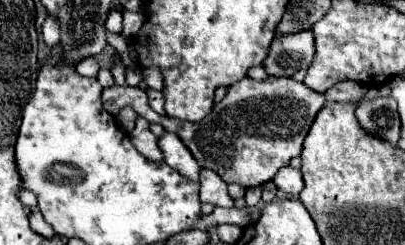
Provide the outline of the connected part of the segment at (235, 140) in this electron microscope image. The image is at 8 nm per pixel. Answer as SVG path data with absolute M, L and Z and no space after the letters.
M245 77L227 89L227 95L215 105L215 109L199 123L171 119L159 115L149 107L147 93L141 87L113 85L103 89L103 109L117 115L125 105L135 105L135 113L149 123L159 123L165 131L175 133L201 167L215 171L225 183L239 183L241 187L257 187L275 177L275 173L289 165L303 149L303 141L325 105L325 97L311 91L303 83L291 77L267 77L263 81Z

